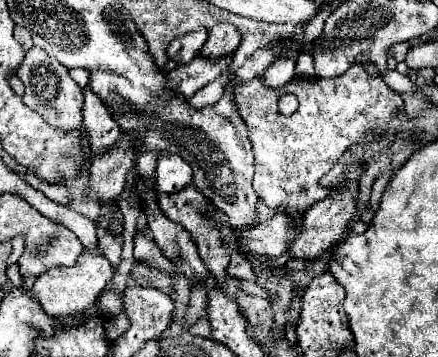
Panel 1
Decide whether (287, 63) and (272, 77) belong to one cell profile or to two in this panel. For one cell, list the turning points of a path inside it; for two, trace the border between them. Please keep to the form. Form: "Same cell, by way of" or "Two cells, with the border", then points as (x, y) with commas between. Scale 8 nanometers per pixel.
Same cell, by way of (282, 73)

